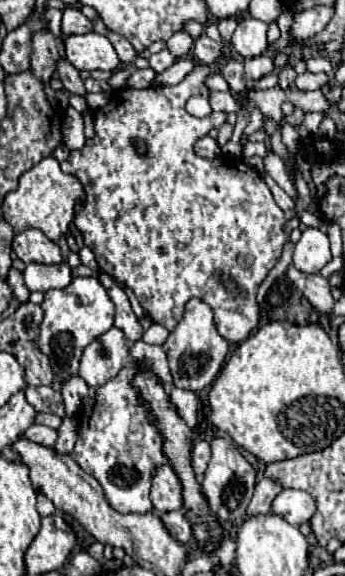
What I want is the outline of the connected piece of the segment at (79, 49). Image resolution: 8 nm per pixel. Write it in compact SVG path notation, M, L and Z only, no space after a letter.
M95 32L69 36L65 40L65 54L67 54L67 60L77 70L115 72L119 68L119 58L113 44L105 36Z

